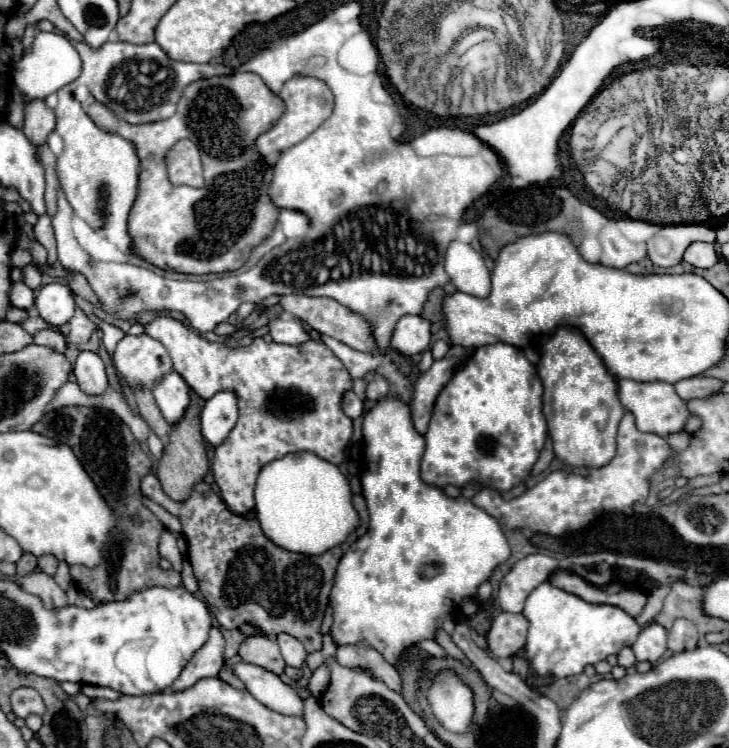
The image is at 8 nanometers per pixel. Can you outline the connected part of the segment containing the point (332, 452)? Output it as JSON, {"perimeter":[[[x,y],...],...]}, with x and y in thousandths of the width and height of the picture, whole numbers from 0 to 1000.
{"perimeter":[[[218,422],[199,436],[199,444],[218,455],[235,481],[237,495],[259,513],[259,519],[273,527],[278,535],[287,535],[303,521],[314,521],[325,529],[328,540],[328,561],[325,570],[317,575],[314,586],[295,599],[292,610],[292,639],[303,655],[309,674],[322,687],[342,687],[350,676],[347,655],[350,642],[361,620],[374,618],[377,612],[388,612],[391,607],[413,607],[413,604],[432,604],[435,610],[451,615],[454,620],[473,618],[473,599],[484,583],[481,559],[476,559],[468,548],[468,532],[476,521],[484,519],[484,505],[471,492],[471,484],[457,476],[457,471],[443,460],[424,455],[413,463],[394,463],[380,457],[364,457],[361,452],[350,452],[342,463],[311,463],[306,457],[287,457],[265,444],[259,436],[248,433],[235,422]]]}

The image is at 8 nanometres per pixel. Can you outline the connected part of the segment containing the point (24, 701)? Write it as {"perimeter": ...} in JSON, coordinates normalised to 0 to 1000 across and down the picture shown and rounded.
{"perimeter":[[[23,920],[15,928],[15,947],[23,960],[37,960],[40,955],[59,955],[62,952],[59,933],[45,920]]]}

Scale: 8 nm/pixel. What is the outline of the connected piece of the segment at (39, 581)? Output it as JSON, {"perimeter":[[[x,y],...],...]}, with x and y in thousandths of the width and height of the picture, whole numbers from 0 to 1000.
{"perimeter":[[[45,765],[40,770],[32,770],[29,773],[29,786],[40,794],[53,797],[64,816],[86,813],[86,810],[95,807],[89,791],[75,781],[75,775],[70,770],[64,770],[59,765]]]}

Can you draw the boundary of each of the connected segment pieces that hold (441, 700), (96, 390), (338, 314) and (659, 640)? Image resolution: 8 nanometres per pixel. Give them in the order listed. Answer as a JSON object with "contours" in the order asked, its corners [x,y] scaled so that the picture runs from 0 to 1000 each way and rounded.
{"contours":[[[[610,896],[597,904],[588,920],[588,941],[597,960],[619,979],[641,979],[649,960],[649,925],[624,898]]],[[[111,471],[106,476],[103,492],[100,492],[103,508],[108,519],[119,529],[136,529],[144,527],[150,513],[147,513],[147,500],[144,500],[144,487],[130,471]]],[[[399,393],[399,396],[385,396],[383,406],[388,409],[391,417],[421,430],[438,447],[462,452],[465,457],[473,457],[476,463],[495,468],[495,471],[509,471],[509,465],[514,465],[514,457],[509,455],[509,436],[492,420],[476,414],[473,409],[468,409],[465,404],[460,404],[454,398],[427,398],[427,396],[402,396]]],[[[901,832],[888,834],[866,869],[871,872],[874,885],[893,885],[898,890],[915,869],[915,842]]]]}

